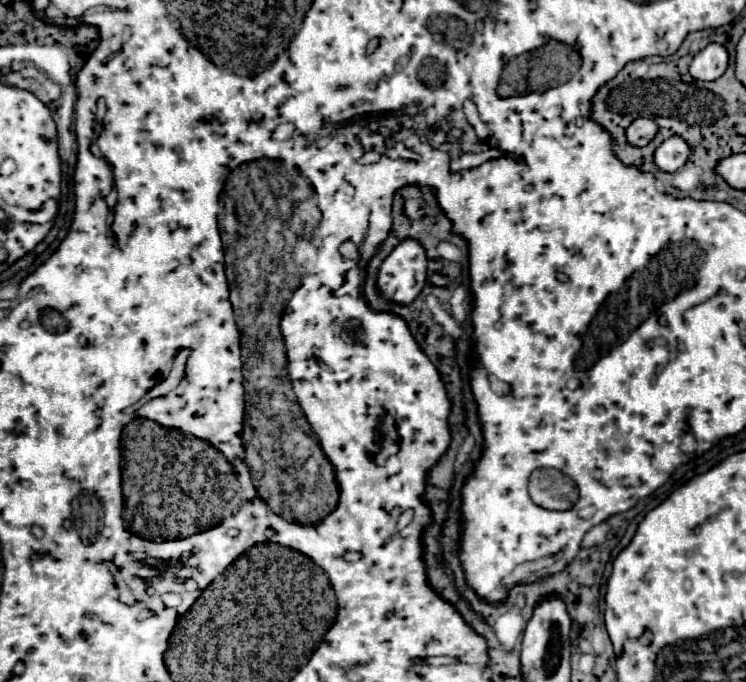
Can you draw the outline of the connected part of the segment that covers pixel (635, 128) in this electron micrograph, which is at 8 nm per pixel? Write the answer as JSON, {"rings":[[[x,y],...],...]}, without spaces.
{"rings":[[[635,119],[627,131],[625,131],[625,137],[627,137],[627,143],[633,145],[633,147],[645,147],[653,137],[655,137],[655,121],[653,119]]]}

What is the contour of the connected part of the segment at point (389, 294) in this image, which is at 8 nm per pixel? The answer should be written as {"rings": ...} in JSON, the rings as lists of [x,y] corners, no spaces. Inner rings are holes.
{"rings":[[[399,243],[381,263],[377,273],[377,289],[385,301],[409,305],[423,289],[427,277],[427,257],[419,243]]]}

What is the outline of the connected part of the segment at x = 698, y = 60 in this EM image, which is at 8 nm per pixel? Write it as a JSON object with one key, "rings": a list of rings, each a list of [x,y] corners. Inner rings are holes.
{"rings":[[[713,43],[693,57],[689,65],[689,73],[697,81],[715,81],[725,73],[727,63],[729,63],[729,55],[725,47]]]}

